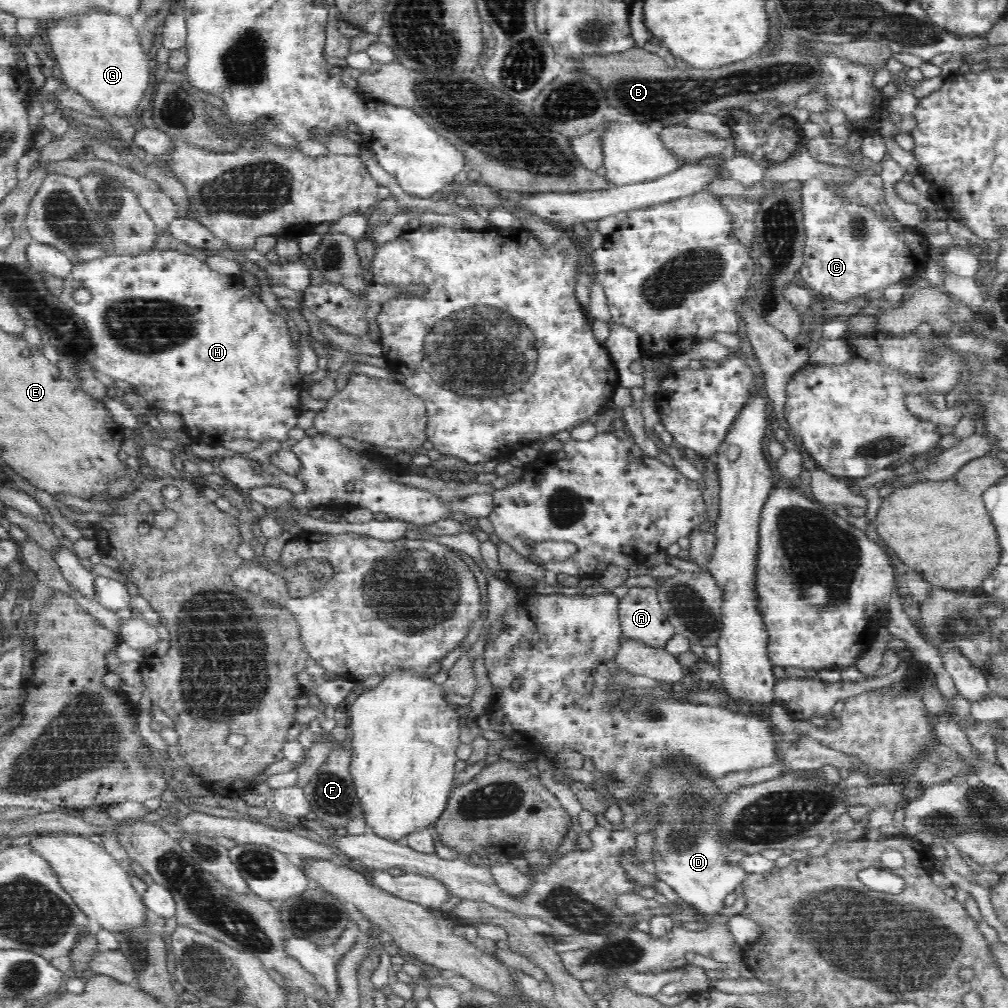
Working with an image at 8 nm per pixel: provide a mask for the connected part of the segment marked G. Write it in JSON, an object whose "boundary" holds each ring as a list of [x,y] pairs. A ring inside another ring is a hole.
{"boundary":[[[102,11],[92,12],[92,16],[84,16],[84,20],[62,19],[53,23],[47,39],[58,64],[56,74],[62,82],[79,92],[93,110],[106,114],[106,118],[132,118],[150,84],[150,67],[153,65],[146,61],[146,51],[142,49],[132,21],[120,20],[118,15],[104,16]]]}

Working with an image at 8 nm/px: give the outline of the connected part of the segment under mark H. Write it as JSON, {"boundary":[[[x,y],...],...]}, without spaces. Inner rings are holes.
{"boundary":[[[152,248],[150,251],[138,254],[108,255],[88,262],[76,263],[73,269],[65,276],[63,289],[58,296],[65,306],[70,308],[72,314],[78,316],[86,323],[90,331],[91,341],[94,343],[95,368],[113,378],[122,387],[132,389],[135,394],[147,400],[148,408],[156,408],[156,411],[166,410],[180,414],[183,419],[183,434],[189,441],[206,443],[207,445],[223,445],[228,440],[247,439],[262,444],[268,440],[286,441],[288,432],[297,426],[298,416],[302,412],[300,392],[304,389],[304,383],[299,371],[300,350],[298,344],[292,342],[289,326],[286,326],[284,317],[271,312],[266,303],[255,295],[242,282],[234,282],[232,276],[216,273],[206,266],[206,262],[200,262],[191,254],[180,254],[180,250],[159,250]],[[78,288],[90,290],[91,300],[87,303],[75,303],[71,295]]]}

